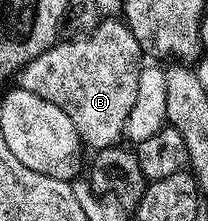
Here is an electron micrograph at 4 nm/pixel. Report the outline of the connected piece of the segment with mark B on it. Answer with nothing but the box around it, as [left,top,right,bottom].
[19,18,143,150]

